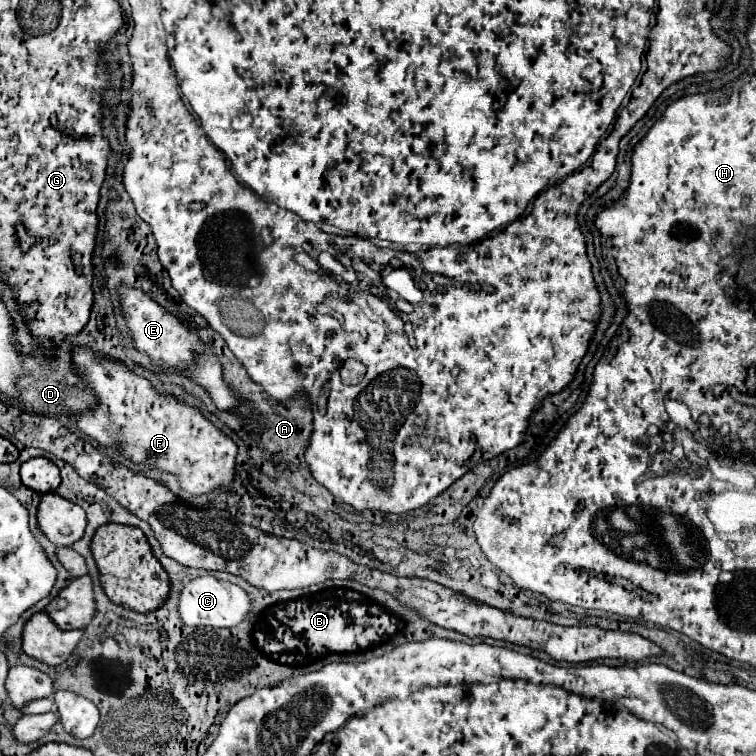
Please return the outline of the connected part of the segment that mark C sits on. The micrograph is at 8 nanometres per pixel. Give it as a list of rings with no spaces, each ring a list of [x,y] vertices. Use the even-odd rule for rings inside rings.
[[[215,576],[195,578],[185,584],[179,596],[179,614],[187,626],[211,626],[211,628],[231,628],[241,624],[251,610],[249,594],[227,580],[219,580]]]

